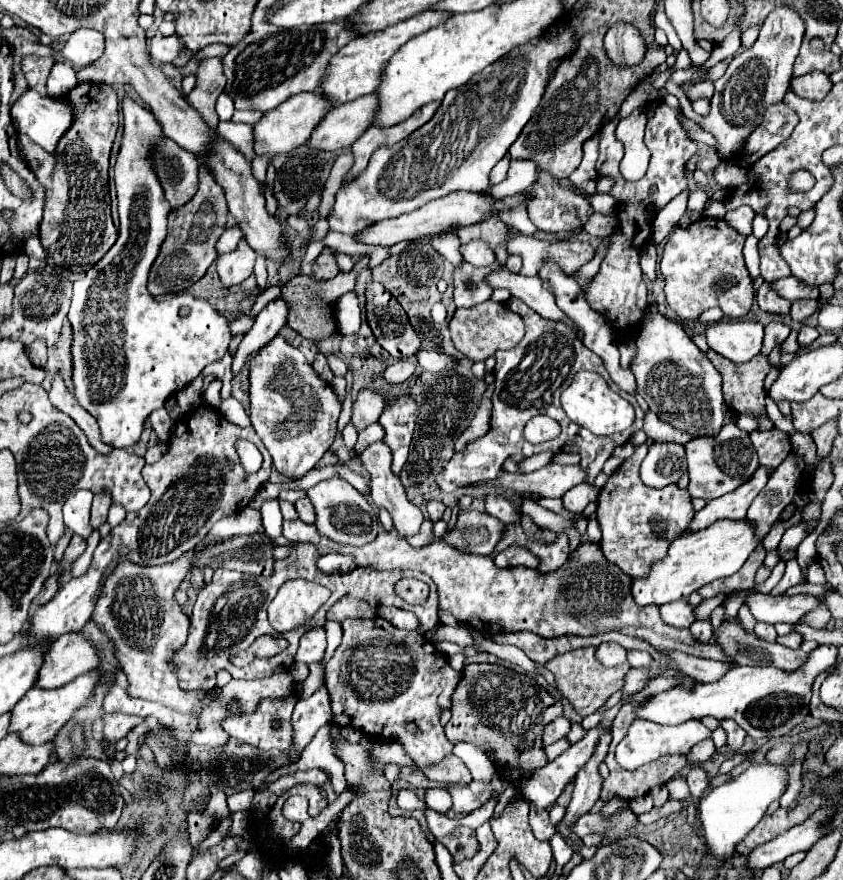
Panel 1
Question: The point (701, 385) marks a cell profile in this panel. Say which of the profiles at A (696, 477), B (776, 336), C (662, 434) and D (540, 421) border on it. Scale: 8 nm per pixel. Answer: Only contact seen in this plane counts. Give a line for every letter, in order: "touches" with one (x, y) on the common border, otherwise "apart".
A: touches (708, 436)
B: apart
C: touches (670, 424)
D: apart

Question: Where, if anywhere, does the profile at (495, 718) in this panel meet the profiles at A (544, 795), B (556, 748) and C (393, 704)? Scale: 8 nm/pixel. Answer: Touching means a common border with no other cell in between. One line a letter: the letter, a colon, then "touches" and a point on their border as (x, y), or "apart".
A: touches (532, 775)
B: touches (545, 754)
C: touches (454, 689)

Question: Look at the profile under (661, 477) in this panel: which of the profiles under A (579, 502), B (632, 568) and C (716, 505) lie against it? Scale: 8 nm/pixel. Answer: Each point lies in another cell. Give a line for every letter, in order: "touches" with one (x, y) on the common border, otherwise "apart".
A: apart
B: touches (642, 479)
C: apart

